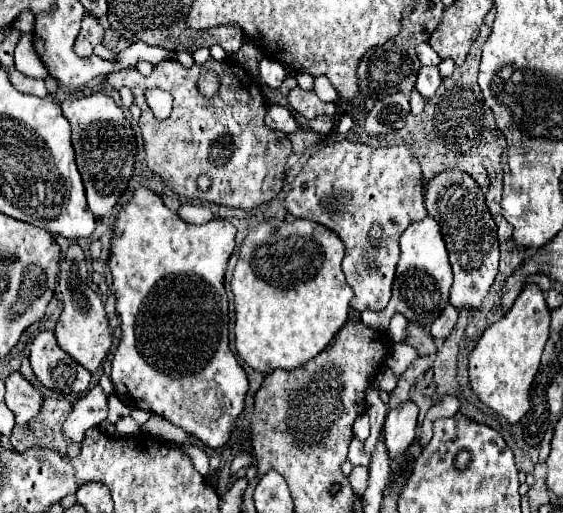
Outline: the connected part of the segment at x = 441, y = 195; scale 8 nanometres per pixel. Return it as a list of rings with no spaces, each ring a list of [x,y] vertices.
[[[445,169],[425,185],[427,213],[439,223],[445,239],[449,261],[453,265],[453,285],[449,293],[451,305],[457,309],[477,309],[487,297],[487,291],[497,275],[499,241],[495,221],[485,205],[481,187],[469,173],[461,169]]]

